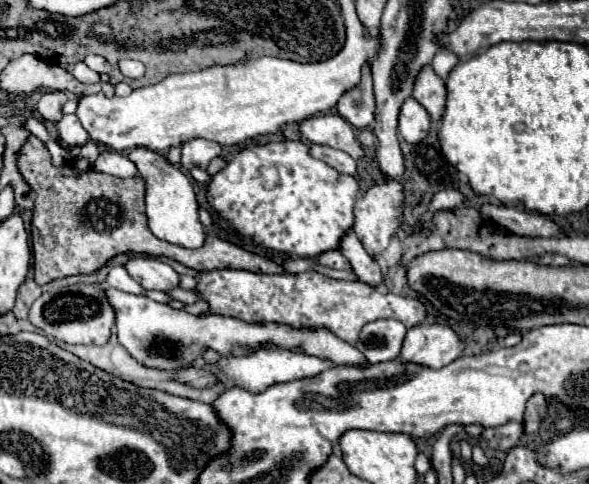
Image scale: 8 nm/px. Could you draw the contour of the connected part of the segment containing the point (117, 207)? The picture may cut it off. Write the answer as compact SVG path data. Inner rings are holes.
M29 136L23 146L17 152L17 168L19 174L23 174L23 180L29 184L31 190L35 190L37 200L33 208L33 218L31 218L31 246L33 246L33 260L35 260L35 282L39 286L65 278L65 276L77 276L77 274L93 274L99 268L103 268L111 258L117 254L147 254L147 256L165 256L171 260L177 260L179 264L193 268L197 272L211 272L211 270L221 270L221 268L233 268L233 270L249 270L249 272L265 272L265 274L281 274L283 268L267 258L261 258L257 254L251 254L235 244L223 242L215 236L207 236L205 246L197 250L187 250L183 246L173 246L157 240L149 226L147 226L147 216L145 216L145 180L143 178L117 178L109 176L103 172L97 172L93 168L89 170L75 170L75 166L63 164L55 166L51 162L51 154L47 150L47 144L35 136Z

